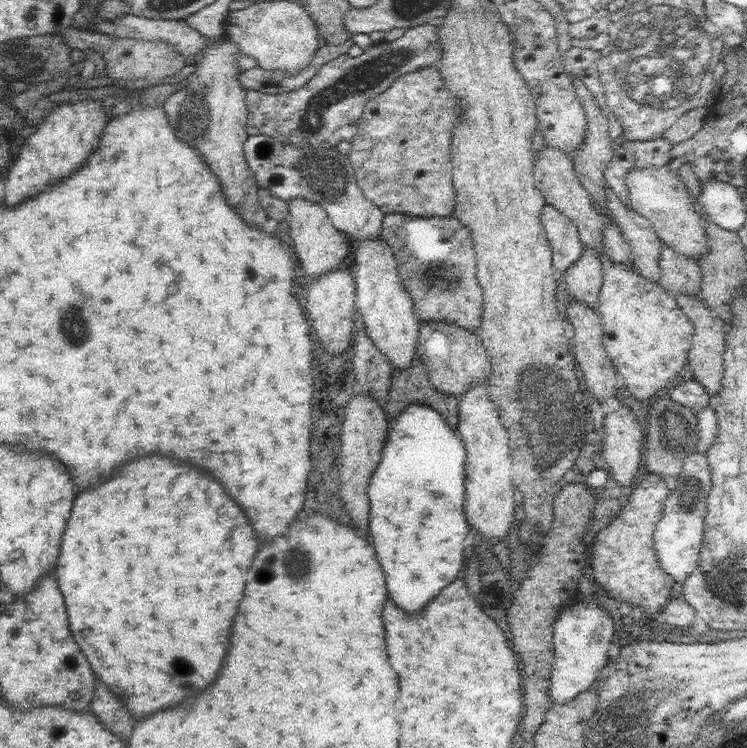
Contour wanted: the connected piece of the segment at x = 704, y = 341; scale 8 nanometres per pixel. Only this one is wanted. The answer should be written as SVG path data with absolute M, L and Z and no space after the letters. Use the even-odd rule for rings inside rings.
M679 294L676 298L678 308L684 312L686 318L695 326L694 336L692 337L691 347L688 353L687 364L691 366L692 374L700 384L704 386L708 395L718 395L722 389L723 374L723 356L725 351L725 338L727 332L731 330L727 326L718 312L714 310L707 302L704 302L698 295Z

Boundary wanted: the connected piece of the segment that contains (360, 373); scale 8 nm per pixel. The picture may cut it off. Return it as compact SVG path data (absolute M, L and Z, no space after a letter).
M363 326L357 328L354 333L351 354L357 389L368 396L373 396L384 406L392 385L394 368L386 355L373 345Z

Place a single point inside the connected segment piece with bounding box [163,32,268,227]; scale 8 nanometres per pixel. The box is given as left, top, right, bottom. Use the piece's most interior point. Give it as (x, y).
(210, 113)

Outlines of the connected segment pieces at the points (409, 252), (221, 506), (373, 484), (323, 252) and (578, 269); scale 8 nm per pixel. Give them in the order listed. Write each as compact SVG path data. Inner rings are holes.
M388 213L383 220L381 238L392 249L398 263L398 277L409 292L414 313L421 322L453 322L474 334L480 333L483 312L483 292L477 280L476 252L470 231L454 216L412 216Z
M142 456L142 458L136 458L132 464L126 464L106 484L100 484L96 488L86 488L76 496L76 502L72 508L72 518L68 520L64 540L62 540L62 550L60 550L58 568L56 568L56 580L58 580L62 596L66 600L70 632L72 632L76 644L82 648L84 656L94 666L95 674L124 702L123 705L135 721L142 720L162 708L174 706L186 698L194 698L196 694L206 690L216 680L222 660L230 648L232 622L234 622L238 604L244 596L244 586L246 586L244 574L248 572L248 566L252 564L256 552L258 552L258 540L256 540L256 534L252 532L252 526L248 524L248 518L244 516L242 508L234 500L230 500L230 496L224 492L224 488L218 480L214 480L212 476L202 472L200 468L190 466L186 462L178 462L178 460L164 458L164 456Z
M413 402L413 404L401 410L400 416L395 418L394 422L390 423L389 437L385 442L378 468L373 472L372 478L370 479L370 490L368 490L370 504L372 504L372 506L370 506L370 534L372 534L372 544L374 544L378 562L380 562L380 566L382 566L384 574L386 574L388 594L390 594L390 598L394 600L394 604L396 604L398 608L402 608L404 612L408 612L408 614L418 614L444 586L448 586L448 584L458 576L458 572L460 572L460 568L463 566L464 546L470 528L466 520L466 515L464 514L465 460L466 449L461 436L448 426L446 419L437 410L425 404L415 404L415 402Z
M295 198L288 200L290 236L293 240L292 251L298 255L305 273L316 279L320 275L326 275L330 270L349 264L351 260L352 246L350 246L347 234L338 230L329 219L326 211L319 205L306 200Z
M584 248L582 257L561 276L568 286L566 294L597 310L605 265L594 249Z

